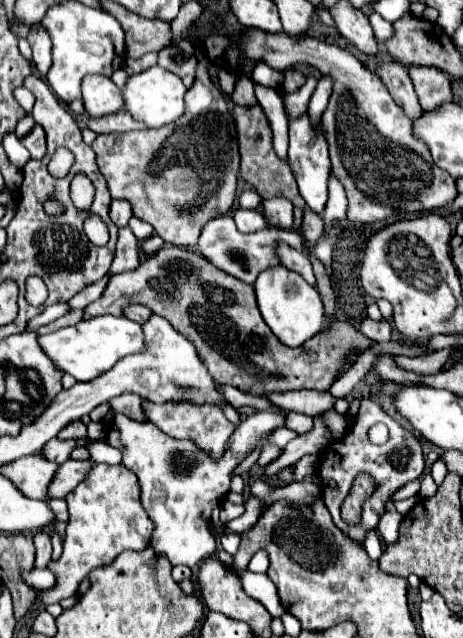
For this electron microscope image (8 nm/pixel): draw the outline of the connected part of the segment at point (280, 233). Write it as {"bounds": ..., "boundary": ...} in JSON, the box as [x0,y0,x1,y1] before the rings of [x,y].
{"bounds":[197,214,309,284],"boundary":[[[225,214],[225,216],[217,216],[217,218],[209,220],[203,226],[199,242],[197,242],[197,250],[201,252],[201,256],[205,260],[209,260],[219,270],[223,270],[223,272],[227,272],[227,274],[231,274],[231,276],[247,282],[247,284],[253,284],[261,270],[279,264],[279,258],[275,254],[275,242],[279,242],[279,240],[287,242],[289,246],[293,246],[299,252],[309,250],[309,242],[305,238],[301,238],[295,230],[281,230],[281,228],[269,226],[269,228],[259,230],[259,232],[243,234],[243,232],[237,230],[233,218],[229,214]]]}

